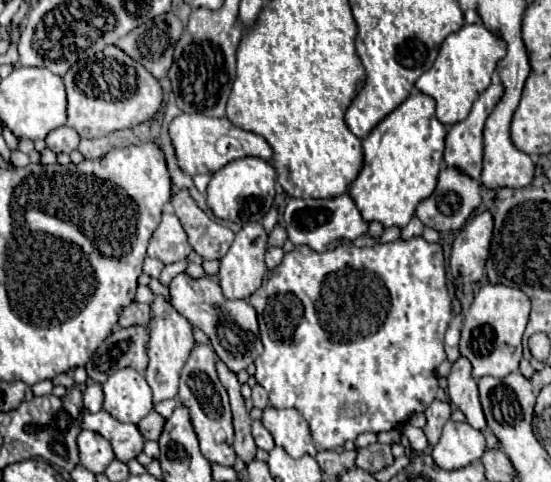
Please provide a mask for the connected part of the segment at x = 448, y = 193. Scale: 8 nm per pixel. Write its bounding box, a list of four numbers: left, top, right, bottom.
[416,166,480,232]

